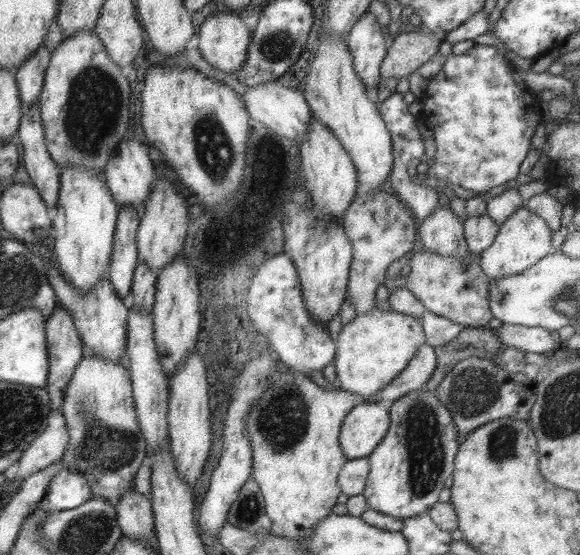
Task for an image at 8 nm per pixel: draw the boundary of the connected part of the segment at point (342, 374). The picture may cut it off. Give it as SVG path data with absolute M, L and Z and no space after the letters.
M375 308L357 315L349 323L342 325L341 334L339 334L336 343L337 350L334 358L336 384L343 390L355 393L360 400L370 401L375 392L399 376L419 346L426 343L426 335L422 322L416 316Z

